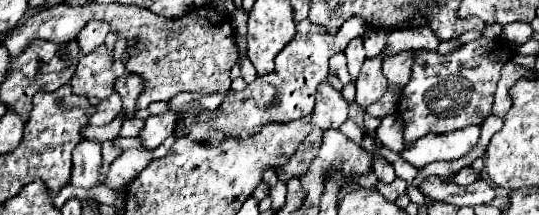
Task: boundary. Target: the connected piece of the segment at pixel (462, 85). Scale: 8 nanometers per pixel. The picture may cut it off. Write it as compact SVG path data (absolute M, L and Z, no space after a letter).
M473 39L459 49L449 53L439 51L411 51L413 53L413 71L409 83L403 87L399 99L399 115L405 123L403 141L405 147L411 147L419 137L427 133L443 135L467 125L481 125L485 117L493 111L495 87L499 81L499 71L505 61L513 57L513 51L503 39Z

